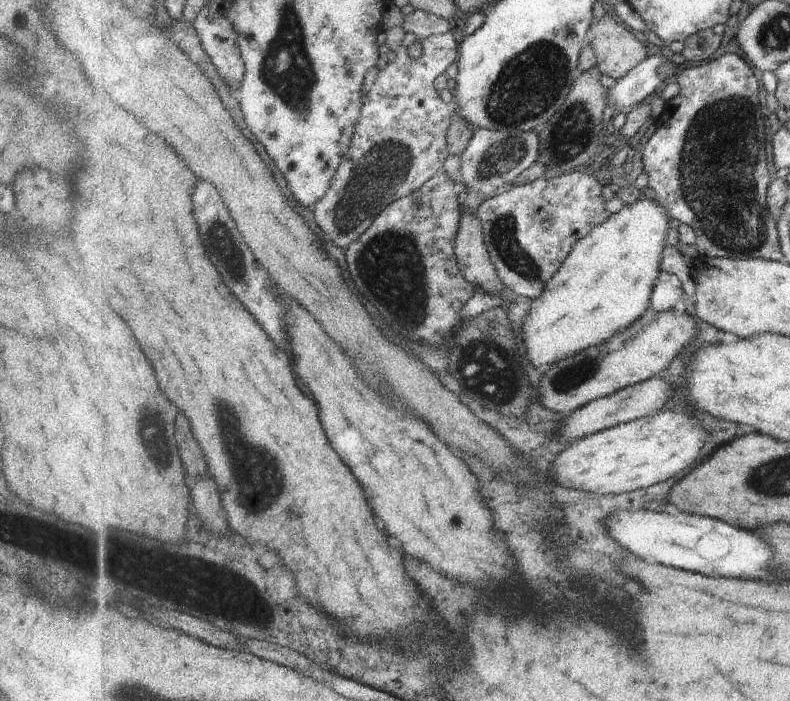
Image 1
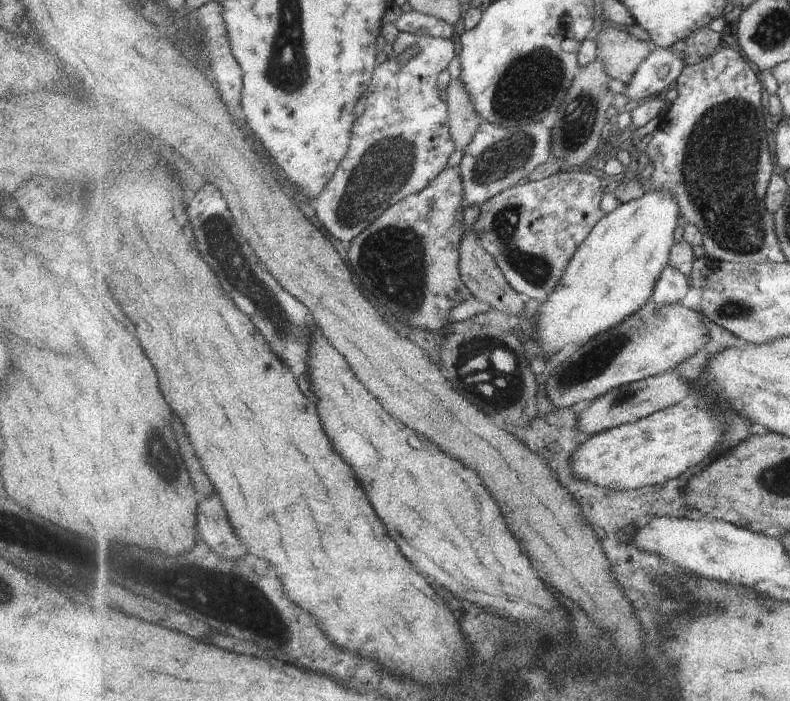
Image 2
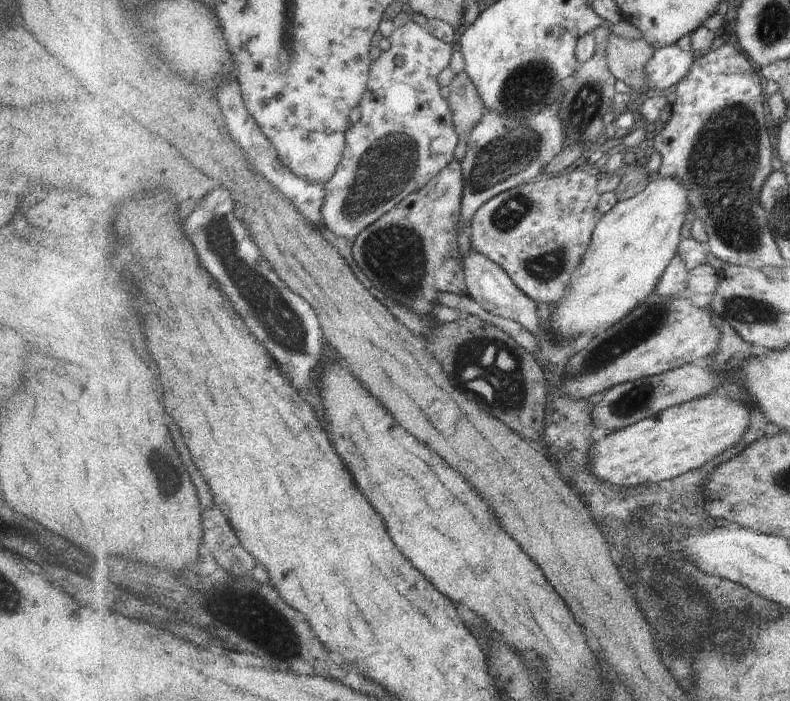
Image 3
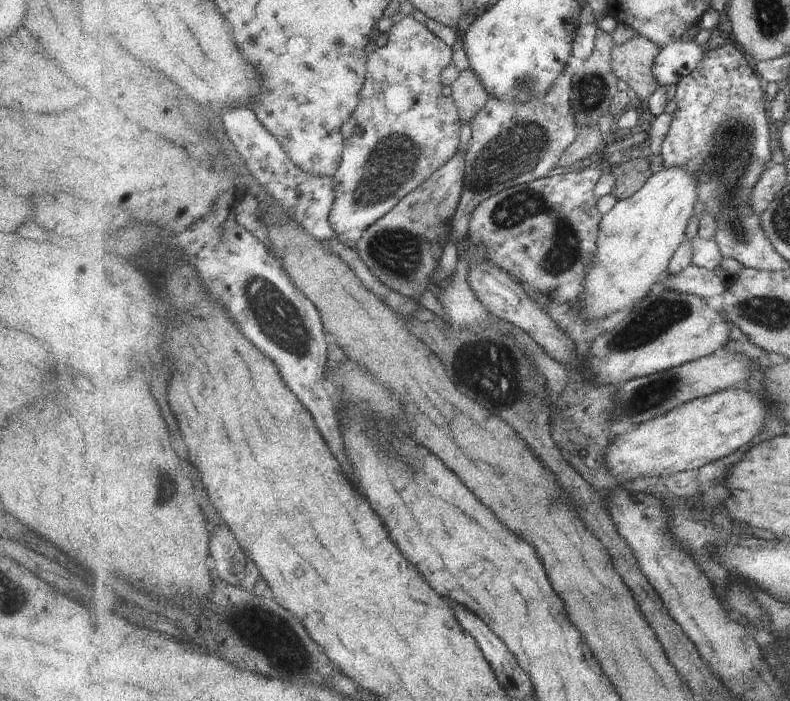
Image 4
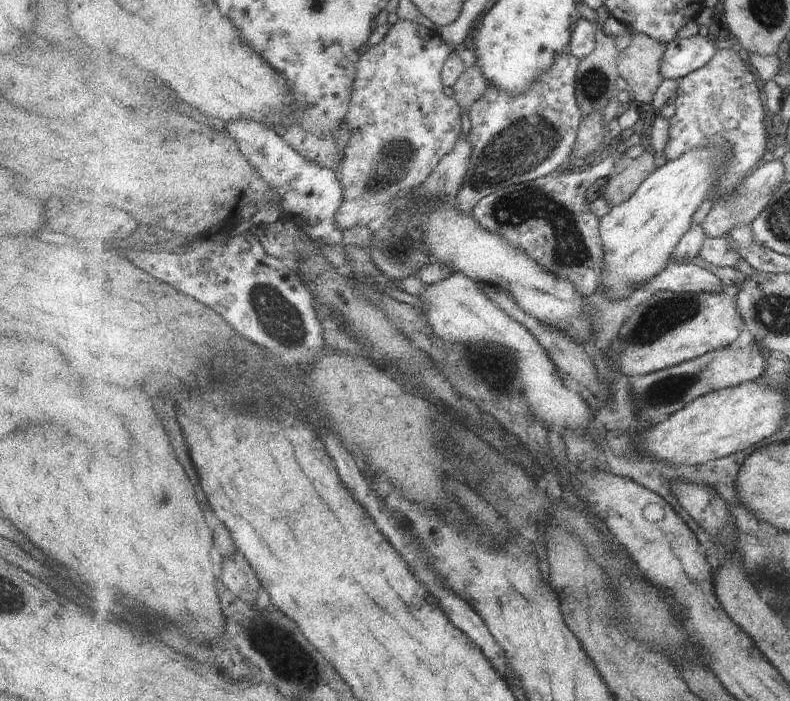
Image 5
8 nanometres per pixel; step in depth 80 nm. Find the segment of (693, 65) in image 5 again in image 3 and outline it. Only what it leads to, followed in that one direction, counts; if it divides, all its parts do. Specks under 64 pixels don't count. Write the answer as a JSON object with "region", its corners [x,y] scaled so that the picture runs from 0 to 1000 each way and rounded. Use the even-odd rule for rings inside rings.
{"region":[[[854,64],[832,70],[828,83],[819,91],[819,117],[824,127],[838,130],[862,117],[882,86],[877,86],[877,77],[876,70],[862,71]]]}

